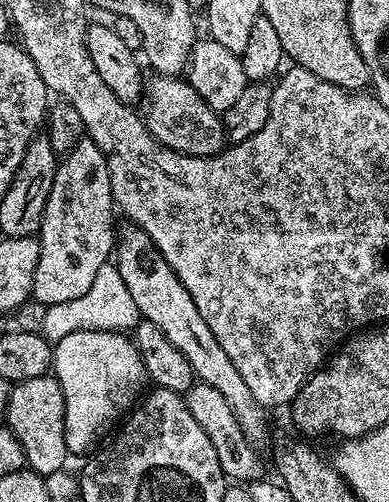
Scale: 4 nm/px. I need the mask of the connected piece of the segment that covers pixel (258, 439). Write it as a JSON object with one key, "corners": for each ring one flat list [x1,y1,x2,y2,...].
{"corners":[[130,222,127,228,117,233,112,253,113,263,120,270,120,278,124,278,124,286,128,286,128,294,136,302,136,310,141,319,152,322,188,358,188,366,192,366,195,377,208,386,216,386,224,398,228,398,228,406,232,406,232,414,236,414,236,422,240,422,240,430,255,446,262,446,266,440,267,411,262,404,252,398,252,390,240,378,240,370,232,366,232,358,220,350,220,342,216,342,216,334,208,330,208,322,200,318,200,310,196,310,196,302,192,302,192,294,184,290,184,282,176,278,176,272,158,250,151,239,140,230,138,225]]}

